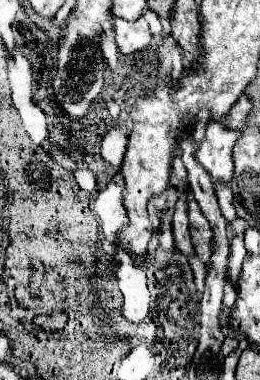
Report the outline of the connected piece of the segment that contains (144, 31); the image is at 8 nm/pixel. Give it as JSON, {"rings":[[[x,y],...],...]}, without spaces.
{"rings":[[[145,16],[137,18],[135,22],[127,22],[123,18],[117,18],[115,20],[115,34],[117,34],[117,46],[123,54],[143,50],[151,44],[151,32],[149,32]]]}

